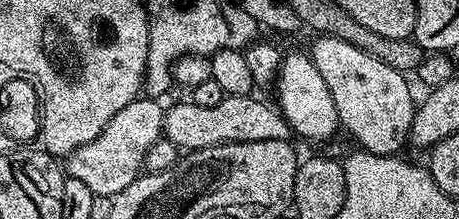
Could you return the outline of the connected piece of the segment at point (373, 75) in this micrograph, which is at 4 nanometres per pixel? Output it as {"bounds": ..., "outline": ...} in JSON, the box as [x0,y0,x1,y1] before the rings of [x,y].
{"bounds":[311,36,415,155],"outline":[[[321,36],[316,41],[311,57],[331,91],[331,100],[335,100],[340,129],[346,130],[368,154],[400,155],[409,142],[415,109],[413,94],[409,91],[410,79],[395,72],[395,68],[387,68],[387,64],[375,60],[375,56],[367,56],[363,48],[347,44],[347,40]]]}

